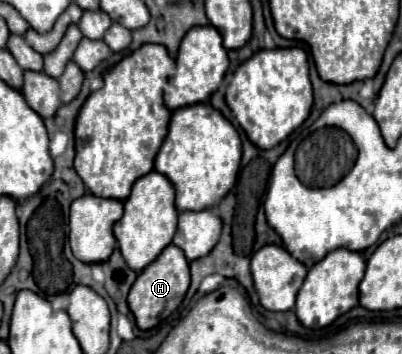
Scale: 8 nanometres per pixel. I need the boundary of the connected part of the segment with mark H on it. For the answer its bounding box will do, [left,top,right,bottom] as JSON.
[128,244,190,330]

